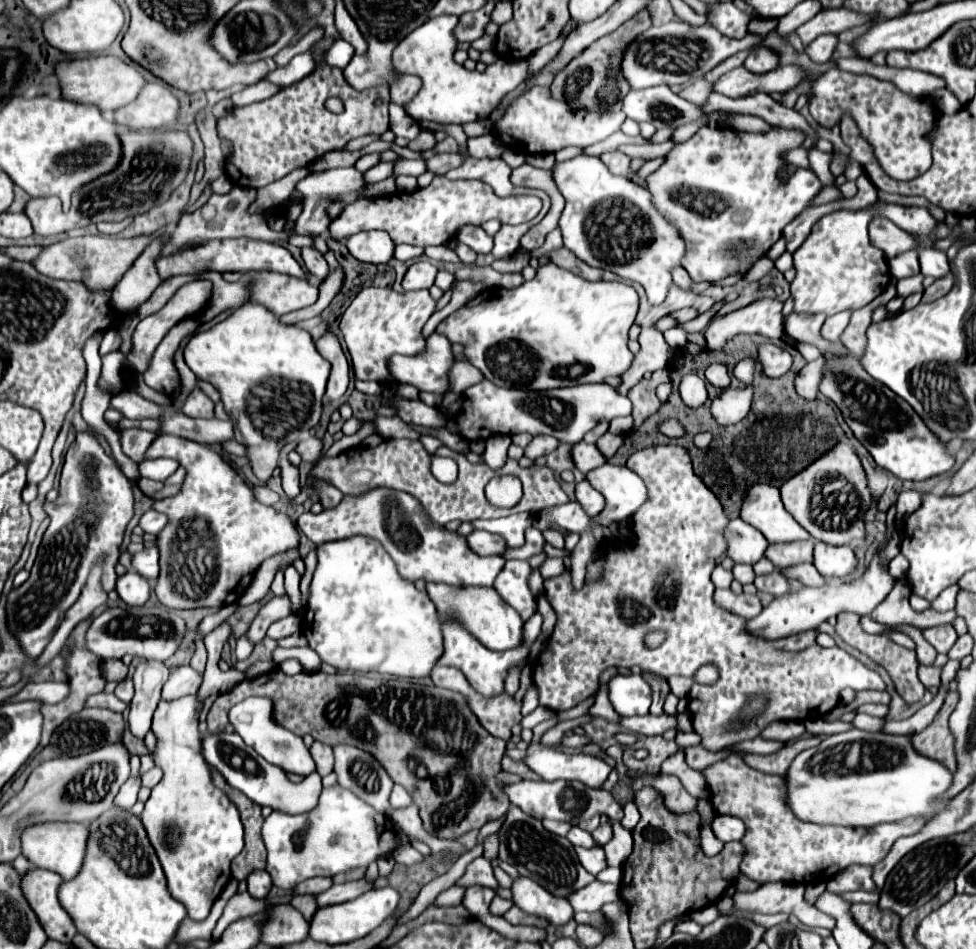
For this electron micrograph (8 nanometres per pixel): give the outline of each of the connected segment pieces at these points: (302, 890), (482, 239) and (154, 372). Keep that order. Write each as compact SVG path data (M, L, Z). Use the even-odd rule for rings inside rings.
M310 878L310 880L304 880L302 884L298 884L294 888L294 892L296 894L318 894L318 892L324 892L330 886L332 886L330 878Z
M466 226L458 232L458 240L470 246L476 254L488 254L494 246L494 238L488 236L480 226Z
M190 318L190 320L182 320L182 324L176 324L166 338L158 344L158 348L154 350L152 358L148 360L148 368L144 372L144 382L162 392L164 396L172 396L178 392L182 380L180 380L180 372L174 364L174 354L180 348L180 342L184 338L188 338L190 334L194 334L198 330L200 322Z

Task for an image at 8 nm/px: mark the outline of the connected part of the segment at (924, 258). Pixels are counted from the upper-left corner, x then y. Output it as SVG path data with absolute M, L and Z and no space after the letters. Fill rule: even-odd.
M926 248L918 256L920 256L920 268L922 268L924 276L932 276L932 278L938 280L938 278L944 278L950 272L948 258L946 258L944 252L934 250L934 248Z

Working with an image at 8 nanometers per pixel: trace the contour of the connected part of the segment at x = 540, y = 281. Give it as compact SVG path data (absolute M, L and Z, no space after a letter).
M548 262L538 268L534 280L524 282L518 288L486 288L474 300L464 304L460 310L450 314L446 320L438 324L438 332L446 334L450 342L464 344L464 354L470 364L474 364L484 378L498 386L498 376L494 376L494 368L486 364L486 348L490 344L502 344L502 340L526 340L538 356L542 356L542 368L538 368L538 380L534 380L534 388L538 390L554 390L590 382L604 382L608 376L622 376L630 364L634 362L634 354L628 348L628 330L634 324L638 312L638 294L630 284L624 282L588 282L566 268Z

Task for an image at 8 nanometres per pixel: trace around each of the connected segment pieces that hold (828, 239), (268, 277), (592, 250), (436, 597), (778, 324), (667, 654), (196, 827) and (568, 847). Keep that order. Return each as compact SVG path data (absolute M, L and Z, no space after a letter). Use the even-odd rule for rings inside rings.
M878 200L876 204L862 208L862 210L830 212L830 214L822 216L812 226L812 232L808 234L804 244L793 253L793 267L796 268L796 278L790 283L790 293L794 298L794 312L796 314L826 314L826 316L832 316L832 314L842 312L842 310L858 310L858 308L866 306L868 302L872 302L878 294L884 292L884 288L890 282L888 262L886 262L884 252L880 248L872 246L870 238L868 238L868 224L876 216L888 218L898 228L916 234L924 242L924 246L932 246L932 230L936 226L936 220L930 216L930 212L926 208L916 208L916 206L906 208L906 206L898 206L898 204Z
M250 272L252 276L252 300L266 306L276 316L308 308L318 300L318 286L312 286L306 278L296 278L288 274L274 274L274 272Z
M584 154L556 164L554 180L562 196L566 198L566 206L560 216L560 230L564 236L564 246L590 266L612 270L626 280L640 282L646 290L650 304L662 304L672 286L672 270L676 266L682 266L682 258L686 256L686 240L682 232L656 210L650 192L634 184L632 180L614 176L600 158L592 158Z
M428 582L426 590L436 610L444 618L456 618L466 624L466 628L470 628L470 634L490 650L510 650L524 644L524 620L518 612L514 612L514 608L510 608L510 604L498 596L494 588L454 588L448 584Z
M762 298L746 308L714 318L706 330L710 350L722 350L738 334L760 334L772 340L782 338L782 302Z
M652 446L634 452L628 458L626 466L646 482L650 492L650 502L646 502L632 516L632 530L636 538L632 550L622 552L620 548L614 548L610 544L602 546L606 554L604 578L598 584L588 584L578 592L572 590L568 570L566 576L544 582L544 590L552 608L556 610L558 620L550 638L550 652L546 650L534 668L534 684L540 692L542 706L560 712L578 706L586 698L592 698L600 686L600 674L608 668L640 666L644 670L660 672L662 676L680 674L690 678L694 676L698 666L712 662L720 668L720 680L714 686L692 684L688 692L688 710L692 716L694 732L702 736L702 746L710 752L718 752L726 746L760 736L760 730L776 720L804 722L810 718L824 718L824 714L838 706L840 692L844 688L852 688L856 692L886 690L886 684L876 670L868 668L838 646L818 646L818 630L808 630L778 640L764 640L762 636L754 636L752 632L748 632L746 618L740 618L714 602L714 584L710 580L712 556L722 556L726 552L724 532L730 518L726 516L720 500L692 472L690 456L682 446ZM652 630L666 632L666 640L658 648L648 648L644 644L646 634ZM756 694L768 698L764 710L754 714L748 722L738 722L742 708L746 706L750 696Z
M198 694L158 702L152 720L152 732L156 736L152 756L164 776L152 788L144 812L140 814L140 822L168 878L168 890L186 906L188 918L192 920L204 920L208 916L216 900L216 880L220 882L224 874L224 886L230 882L230 862L244 848L240 812L228 794L214 786L212 770L202 756L198 718Z
M510 806L508 814L506 814L506 820L504 820L504 824L498 832L498 840L500 840L498 858L516 866L516 870L522 876L532 878L534 882L544 886L554 896L564 896L566 898L570 892L576 892L576 890L580 890L586 884L596 880L592 874L588 874L582 868L582 864L578 862L578 856L574 852L574 846L566 838L548 832L542 826L540 820L524 814L518 806Z

